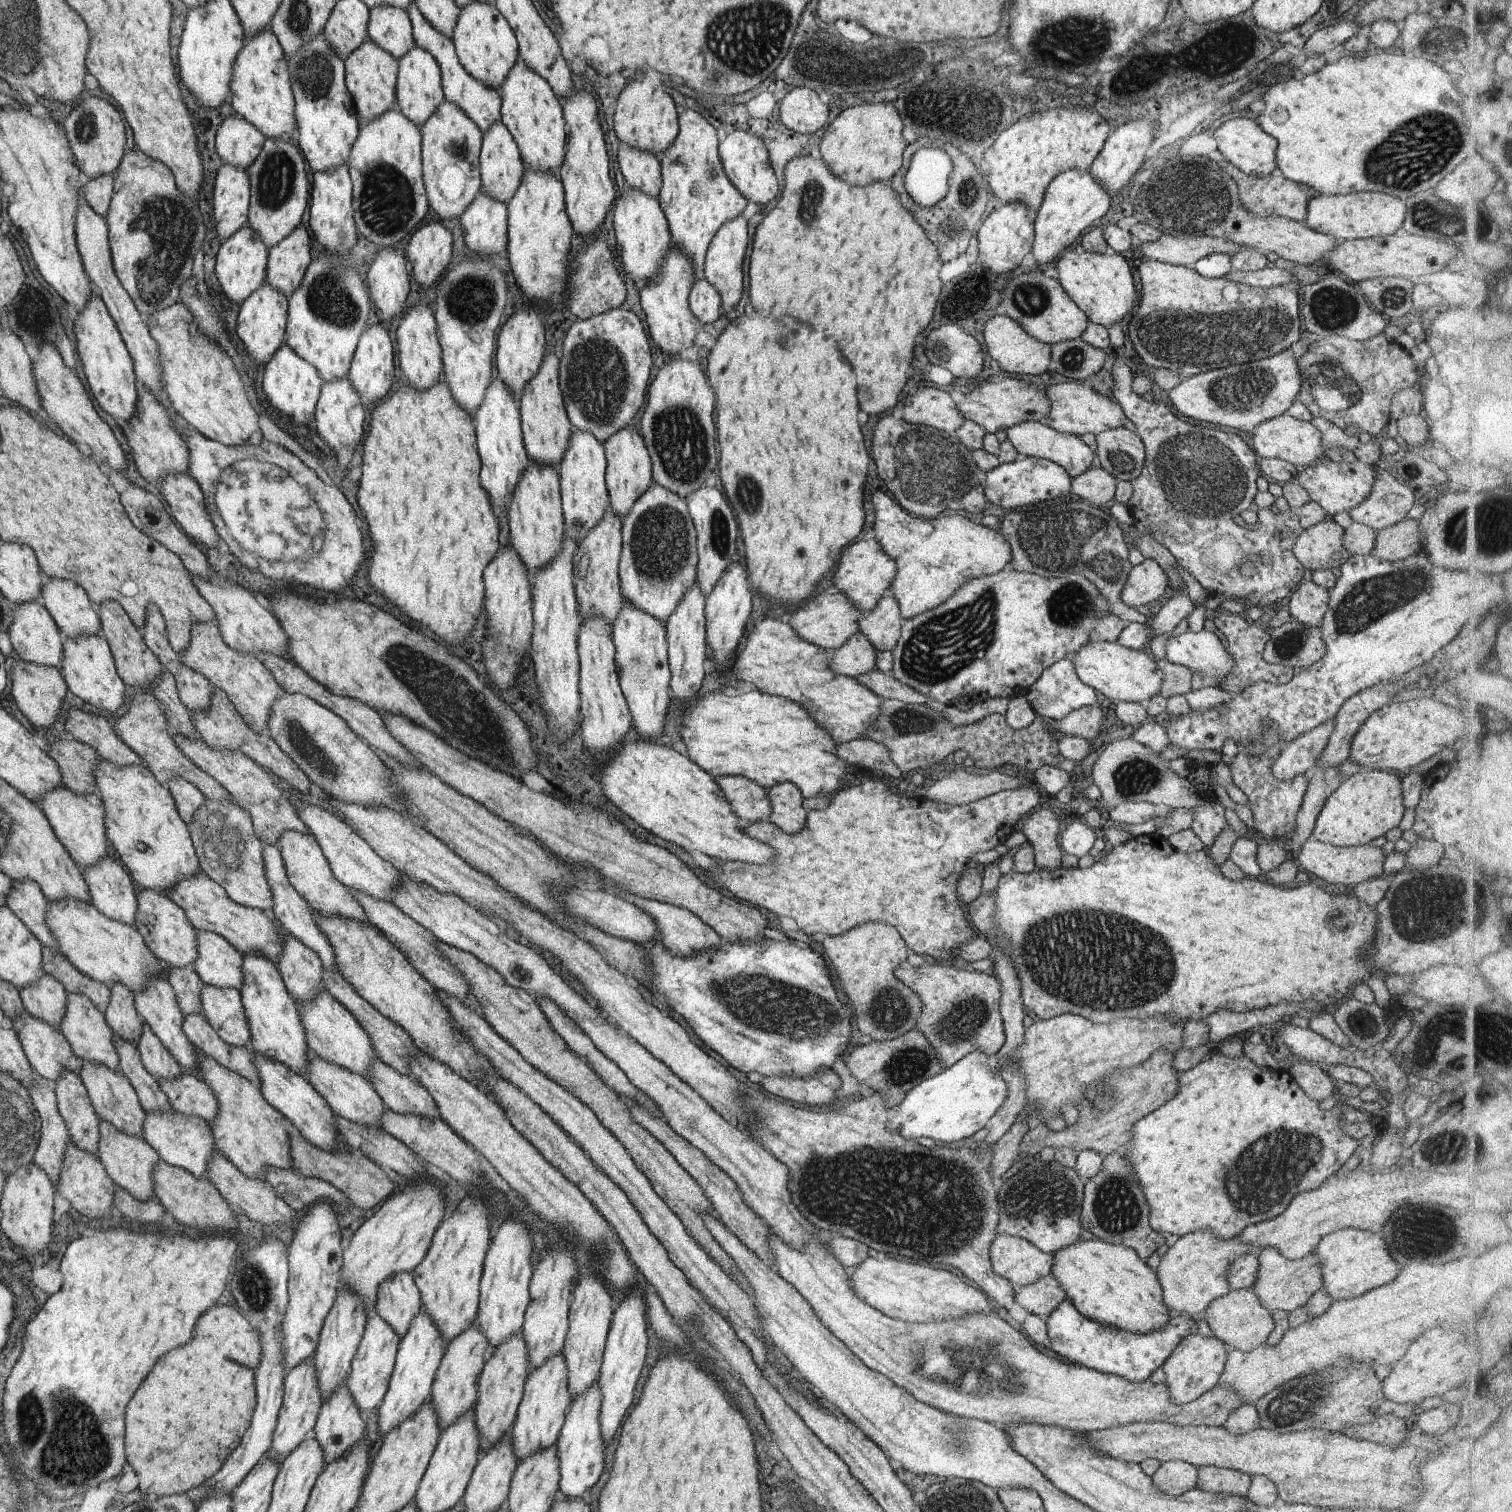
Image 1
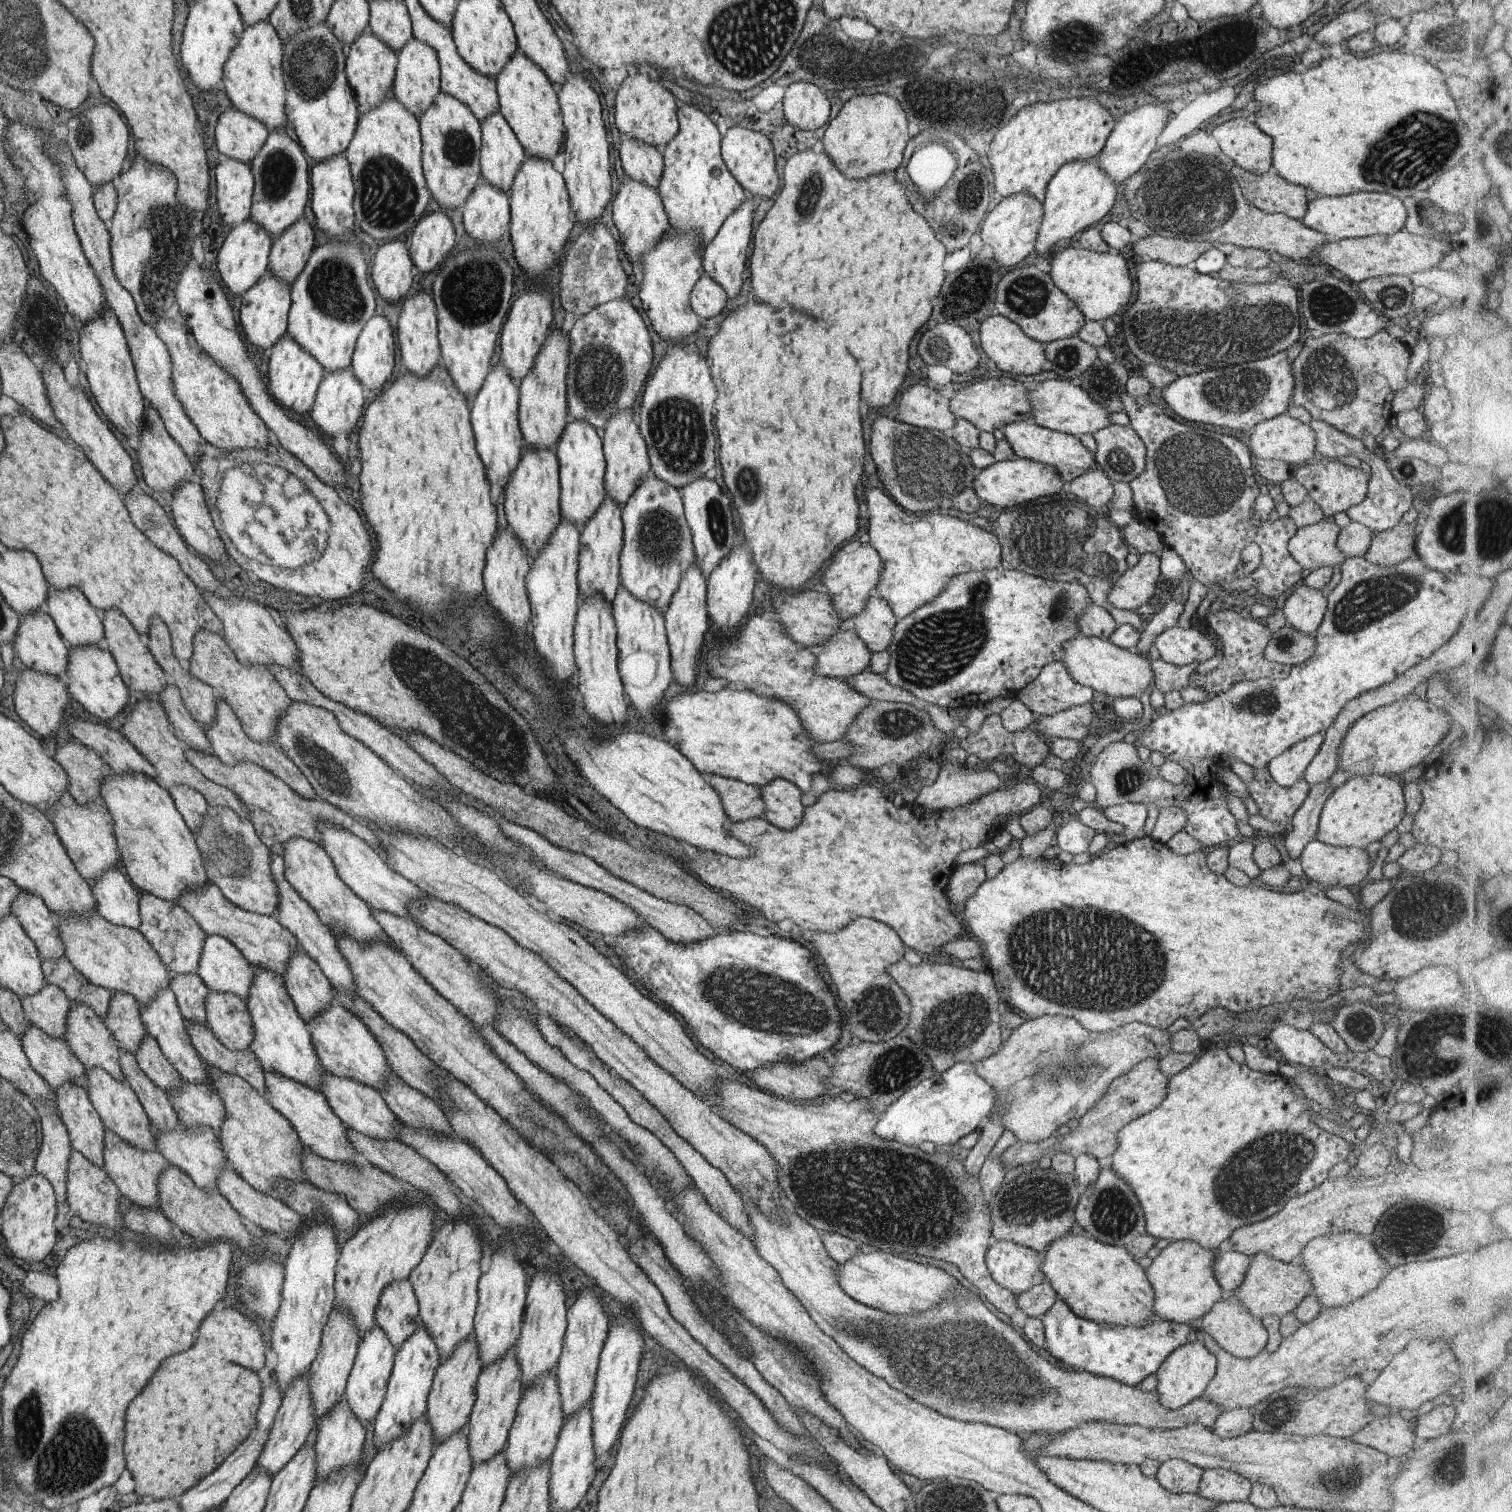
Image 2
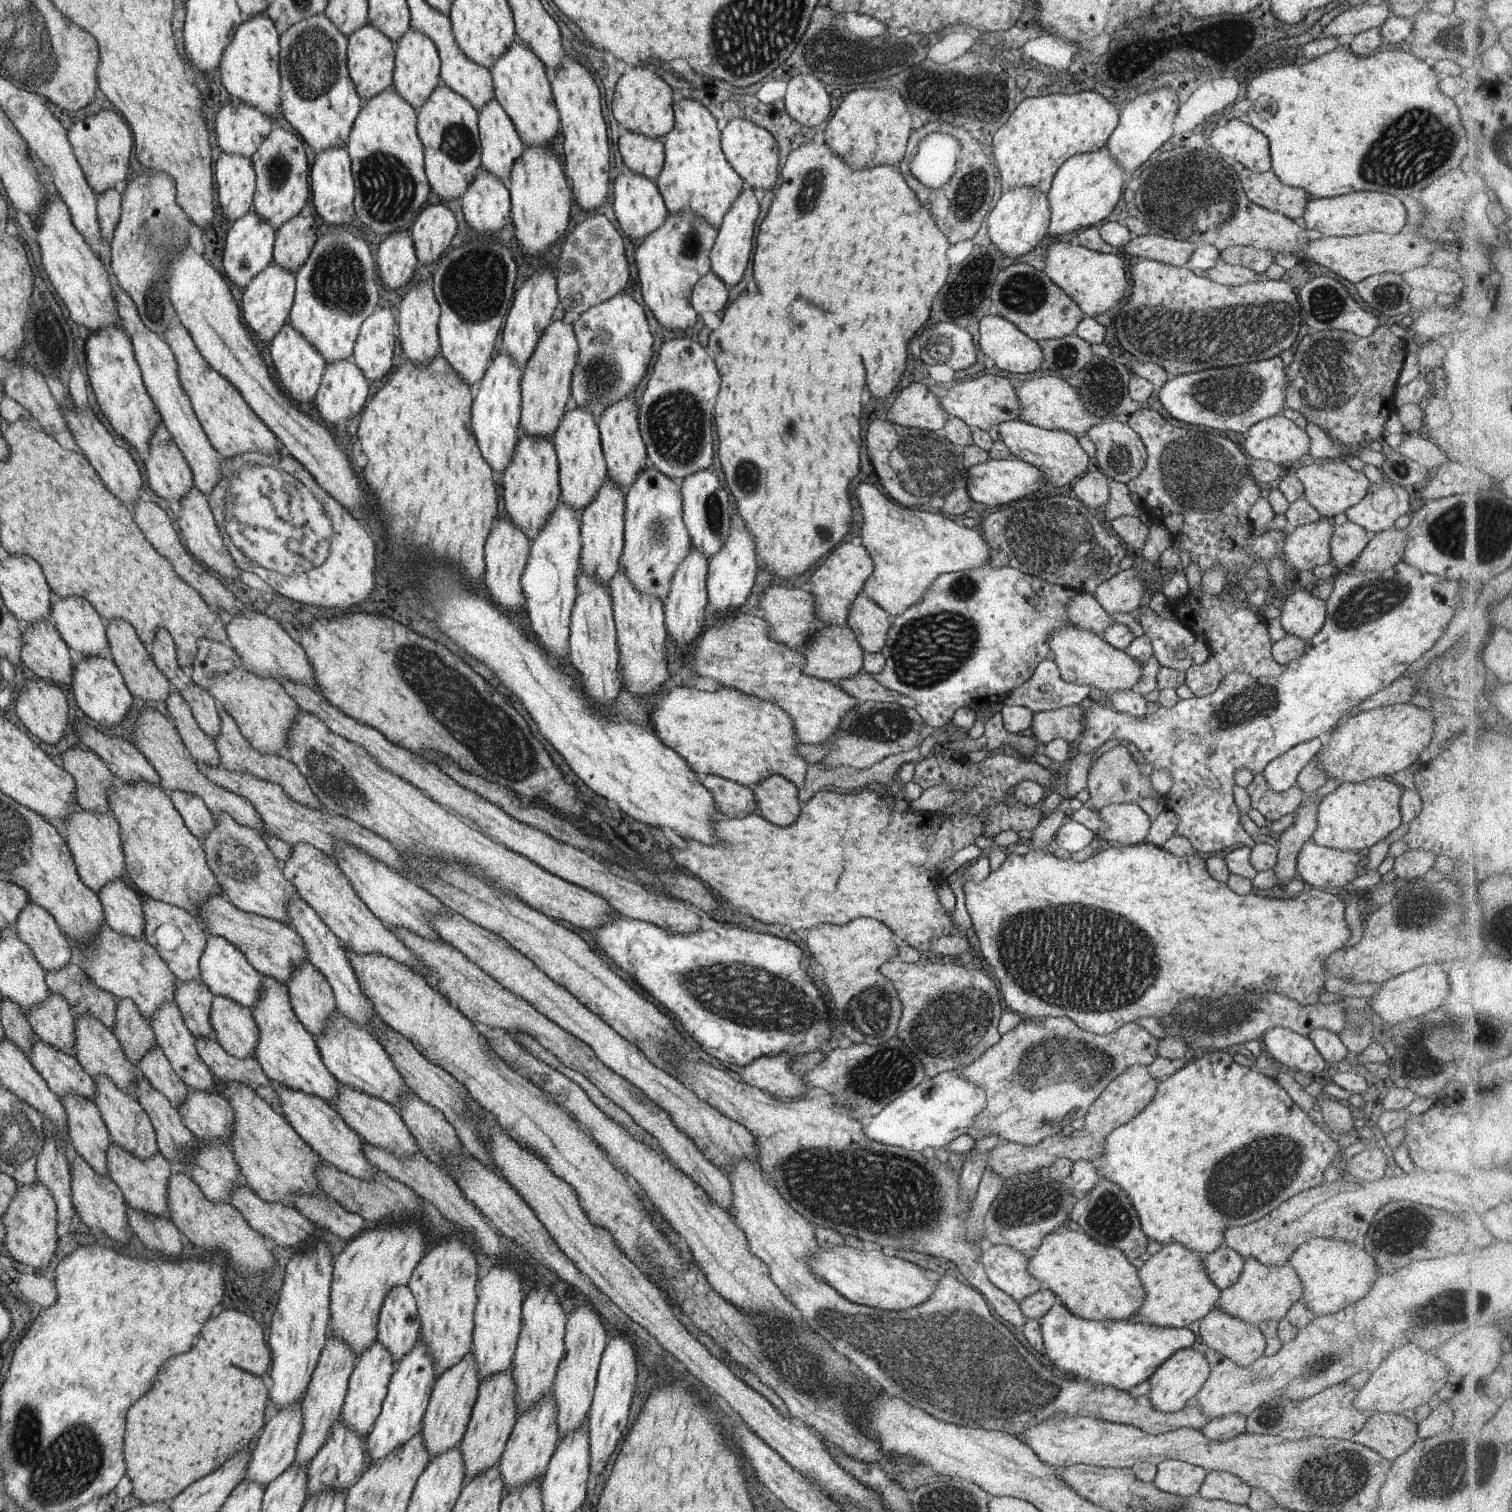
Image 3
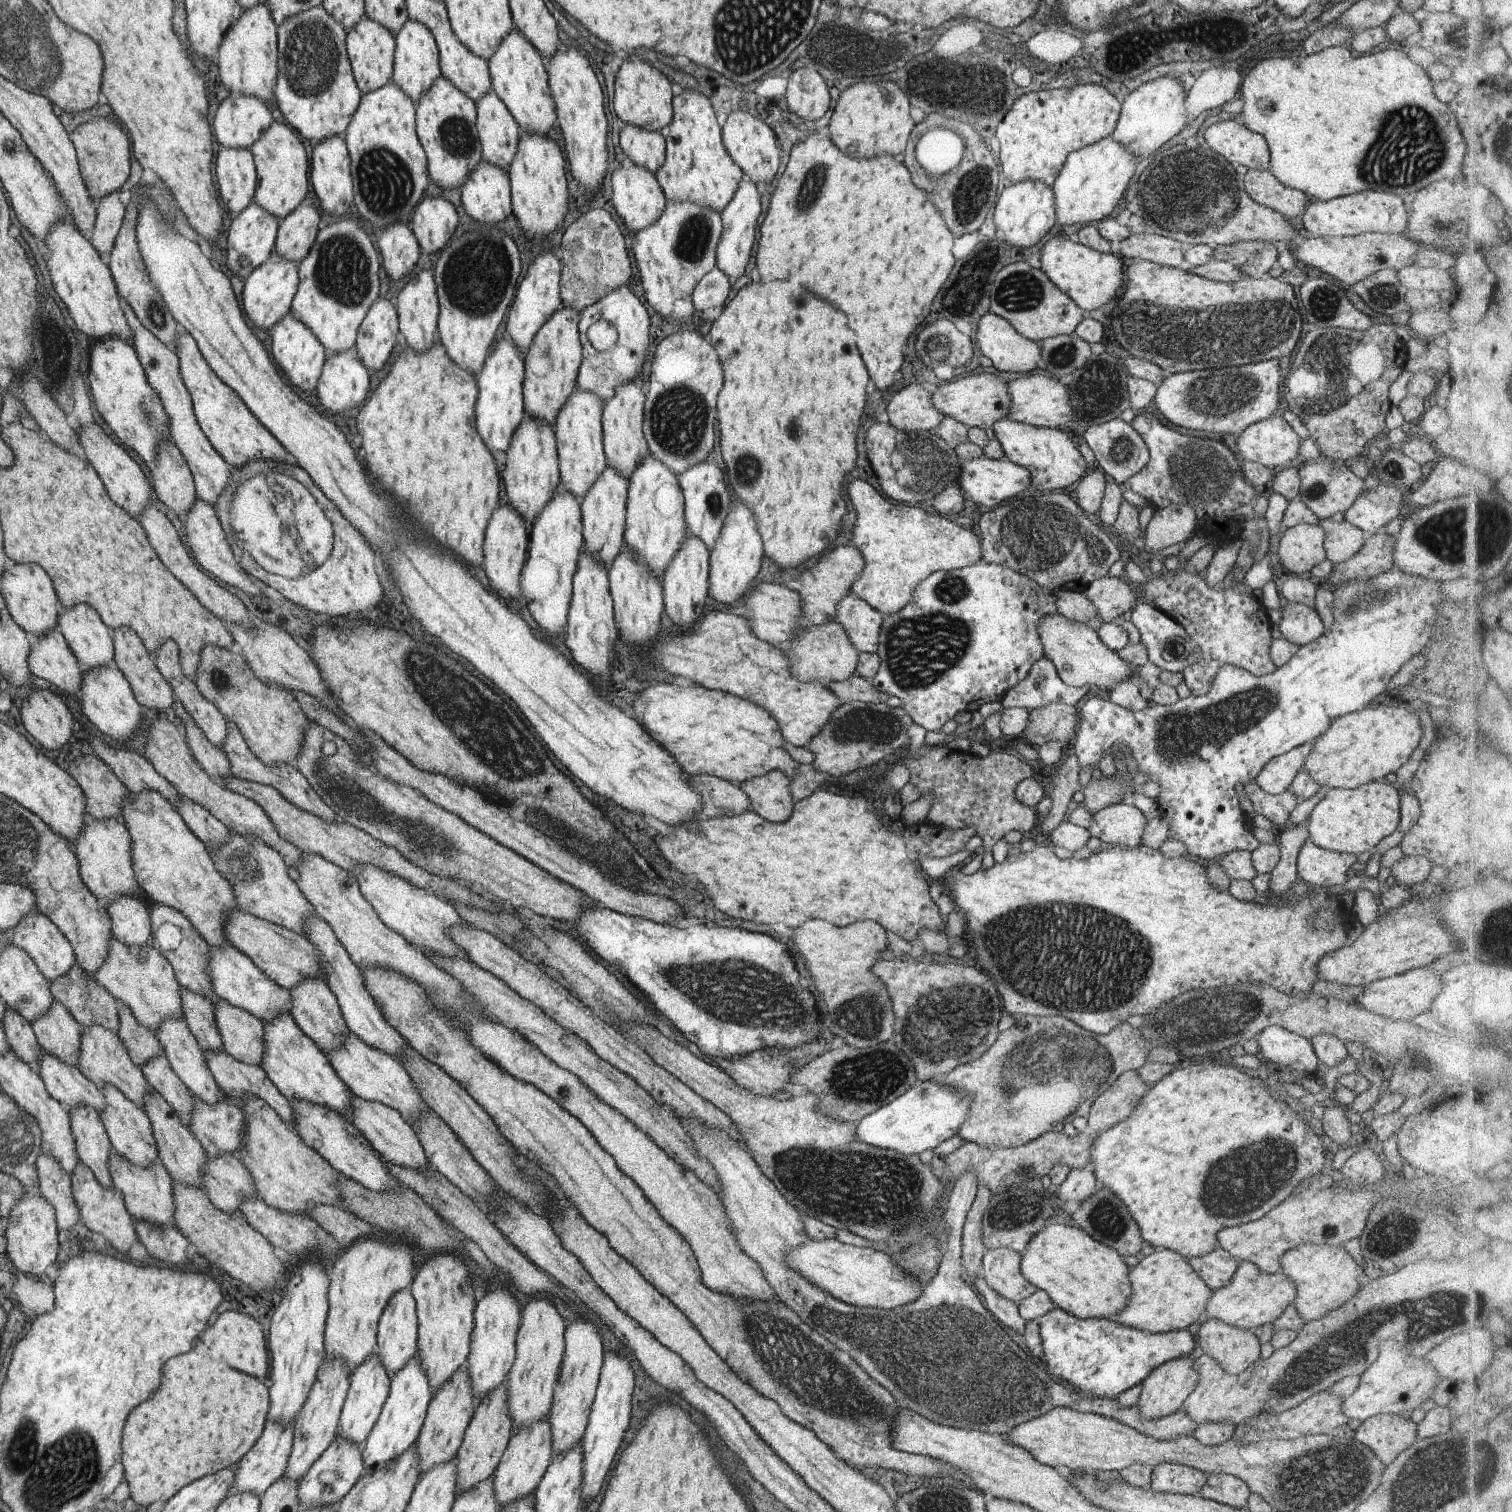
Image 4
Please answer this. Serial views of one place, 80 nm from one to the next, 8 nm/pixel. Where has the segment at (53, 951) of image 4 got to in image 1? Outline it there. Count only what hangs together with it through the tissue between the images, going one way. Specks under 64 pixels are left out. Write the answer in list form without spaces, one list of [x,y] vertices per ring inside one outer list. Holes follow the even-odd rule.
[[[25,879],[11,882],[10,891],[6,892],[6,905],[43,946],[58,953],[56,940],[45,923],[48,902],[35,881]]]

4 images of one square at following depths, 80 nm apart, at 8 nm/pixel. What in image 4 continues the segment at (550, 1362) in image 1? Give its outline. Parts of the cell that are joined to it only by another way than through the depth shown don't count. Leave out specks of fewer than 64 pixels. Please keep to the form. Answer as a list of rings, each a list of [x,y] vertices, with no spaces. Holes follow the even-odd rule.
[[[538,1420],[537,1423],[519,1427],[518,1431],[511,1436],[507,1443],[506,1452],[502,1455],[501,1462],[498,1463],[493,1472],[494,1497],[499,1501],[499,1506],[503,1508],[507,1503],[522,1499],[522,1496],[534,1492],[535,1487],[540,1483],[544,1475],[545,1468],[548,1468],[549,1458],[551,1458],[552,1446],[549,1420]]]

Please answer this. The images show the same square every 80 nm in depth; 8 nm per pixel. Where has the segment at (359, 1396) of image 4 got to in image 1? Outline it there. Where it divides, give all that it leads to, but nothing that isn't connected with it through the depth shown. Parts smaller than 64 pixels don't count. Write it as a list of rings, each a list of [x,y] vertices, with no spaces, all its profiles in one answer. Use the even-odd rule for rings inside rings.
[[[377,1314],[367,1317],[366,1330],[362,1334],[362,1342],[355,1351],[354,1358],[350,1362],[350,1371],[345,1378],[347,1388],[356,1405],[363,1409],[365,1414],[379,1406],[386,1394],[390,1376],[394,1368],[394,1360],[398,1350],[397,1335],[394,1330]]]

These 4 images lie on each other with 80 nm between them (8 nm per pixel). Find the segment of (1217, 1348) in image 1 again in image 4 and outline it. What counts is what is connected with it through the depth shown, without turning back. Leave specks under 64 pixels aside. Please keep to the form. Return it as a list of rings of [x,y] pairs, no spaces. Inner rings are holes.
[[[1188,1355],[1168,1360],[1154,1368],[1140,1383],[1141,1393],[1134,1411],[1139,1412],[1136,1417],[1154,1419],[1173,1414],[1181,1408],[1184,1400],[1191,1391],[1195,1390],[1198,1383],[1198,1372],[1194,1368],[1194,1360]]]

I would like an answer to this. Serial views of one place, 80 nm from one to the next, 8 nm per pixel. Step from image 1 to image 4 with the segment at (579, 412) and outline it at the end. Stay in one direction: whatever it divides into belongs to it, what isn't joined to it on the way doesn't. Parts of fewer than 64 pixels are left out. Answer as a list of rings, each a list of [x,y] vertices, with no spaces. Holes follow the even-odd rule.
[[[622,286],[606,294],[602,299],[585,307],[580,312],[578,322],[579,334],[584,336],[583,360],[579,367],[578,389],[595,393],[599,400],[606,403],[614,392],[624,384],[637,380],[641,374],[641,364],[645,360],[645,350],[649,346],[649,317],[645,306],[631,292],[627,286]],[[598,320],[611,323],[616,330],[616,344],[606,351],[595,350],[588,344],[586,330]]]

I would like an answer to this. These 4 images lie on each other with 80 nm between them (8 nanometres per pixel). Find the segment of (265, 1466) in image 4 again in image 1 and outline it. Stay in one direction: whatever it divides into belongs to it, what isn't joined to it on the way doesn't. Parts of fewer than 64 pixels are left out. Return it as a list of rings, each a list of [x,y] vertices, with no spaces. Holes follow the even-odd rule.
[[[314,1352],[301,1363],[291,1368],[286,1376],[284,1389],[286,1396],[282,1404],[282,1410],[278,1412],[277,1428],[275,1428],[268,1451],[269,1457],[281,1462],[290,1454],[298,1444],[302,1442],[306,1432],[314,1428],[315,1418],[318,1418],[317,1412],[320,1412],[321,1396],[319,1380],[316,1379],[316,1368],[314,1364]]]

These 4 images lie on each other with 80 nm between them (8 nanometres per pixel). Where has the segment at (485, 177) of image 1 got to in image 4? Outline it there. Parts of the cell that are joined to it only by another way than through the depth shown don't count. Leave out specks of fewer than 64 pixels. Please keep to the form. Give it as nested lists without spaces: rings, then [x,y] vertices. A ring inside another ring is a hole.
[[[489,90],[477,104],[477,125],[479,144],[483,161],[498,166],[505,174],[518,150],[521,132],[506,105]]]

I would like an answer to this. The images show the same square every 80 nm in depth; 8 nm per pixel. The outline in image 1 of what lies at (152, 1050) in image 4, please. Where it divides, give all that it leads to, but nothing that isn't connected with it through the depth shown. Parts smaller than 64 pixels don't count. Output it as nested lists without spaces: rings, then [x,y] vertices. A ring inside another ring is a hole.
[[[115,983],[110,989],[110,1000],[104,1015],[115,1035],[136,1045],[140,1037],[142,1020],[133,1006],[132,992]]]

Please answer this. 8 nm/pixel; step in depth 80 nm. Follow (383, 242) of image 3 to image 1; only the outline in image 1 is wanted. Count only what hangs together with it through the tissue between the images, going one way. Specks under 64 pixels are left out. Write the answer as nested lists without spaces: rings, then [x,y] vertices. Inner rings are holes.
[[[381,248],[368,266],[365,276],[377,321],[391,320],[405,308],[409,294],[409,276],[405,272],[403,248]]]

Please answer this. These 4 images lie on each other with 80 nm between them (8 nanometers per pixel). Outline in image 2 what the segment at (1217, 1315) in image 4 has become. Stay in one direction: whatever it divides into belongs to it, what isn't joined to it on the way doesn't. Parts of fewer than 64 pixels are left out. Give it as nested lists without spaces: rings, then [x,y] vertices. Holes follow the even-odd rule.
[[[1265,1253],[1251,1256],[1247,1272],[1239,1288],[1233,1295],[1244,1304],[1244,1307],[1254,1316],[1262,1319],[1264,1316],[1274,1314],[1283,1316],[1293,1312],[1294,1308],[1307,1295],[1311,1294],[1312,1280],[1301,1264],[1275,1260]]]

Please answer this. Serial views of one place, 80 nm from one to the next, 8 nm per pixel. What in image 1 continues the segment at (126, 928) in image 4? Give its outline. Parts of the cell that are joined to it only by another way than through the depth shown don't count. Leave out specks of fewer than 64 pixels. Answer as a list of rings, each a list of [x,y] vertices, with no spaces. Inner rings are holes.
[[[111,854],[103,855],[81,873],[89,889],[89,902],[105,916],[133,926],[138,904],[135,904],[131,880],[119,862],[115,862]]]

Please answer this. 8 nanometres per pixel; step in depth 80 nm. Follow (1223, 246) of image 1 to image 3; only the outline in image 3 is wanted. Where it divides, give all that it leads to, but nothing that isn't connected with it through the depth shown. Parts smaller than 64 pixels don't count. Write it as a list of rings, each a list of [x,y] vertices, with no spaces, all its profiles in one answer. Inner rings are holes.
[[[1157,234],[1132,236],[1125,244],[1124,250],[1139,259],[1149,259],[1174,267],[1186,266],[1190,254],[1197,248],[1191,241],[1171,240]]]

